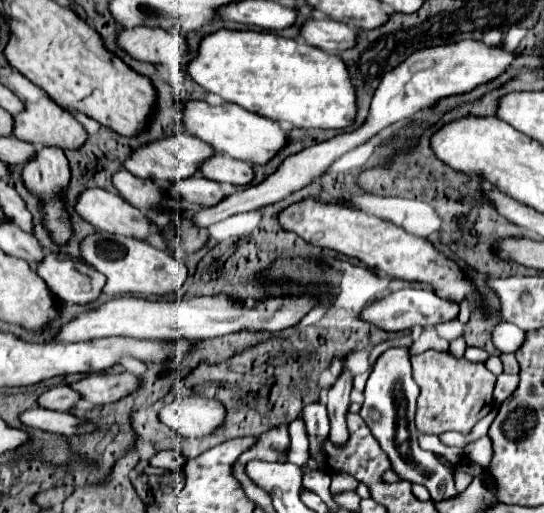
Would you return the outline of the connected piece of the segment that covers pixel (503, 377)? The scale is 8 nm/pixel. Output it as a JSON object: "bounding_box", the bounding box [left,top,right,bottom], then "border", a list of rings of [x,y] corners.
{"bounding_box":[494,374,518,402],"border":[[[500,374],[496,378],[496,384],[494,384],[494,402],[504,402],[512,390],[516,390],[518,386],[518,376],[512,376],[512,374]]]}

